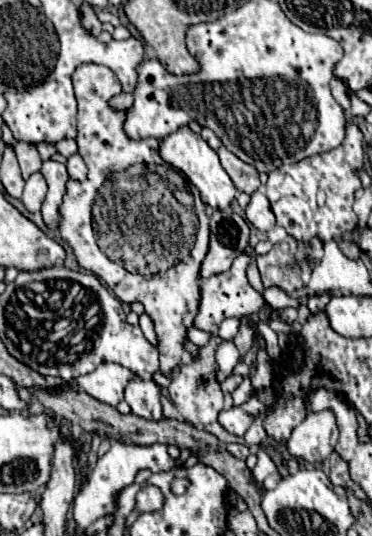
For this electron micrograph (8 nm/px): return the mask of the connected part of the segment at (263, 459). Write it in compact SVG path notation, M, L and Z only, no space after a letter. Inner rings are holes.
M260 449L256 456L257 464L252 470L252 473L258 482L263 482L263 480L270 474L278 473L275 463L263 449Z

